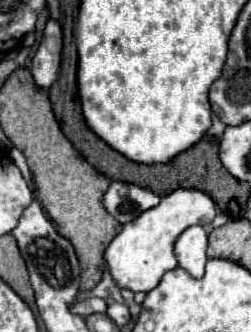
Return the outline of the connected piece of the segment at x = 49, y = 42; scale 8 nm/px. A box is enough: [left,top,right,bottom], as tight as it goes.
[31,18,61,88]

